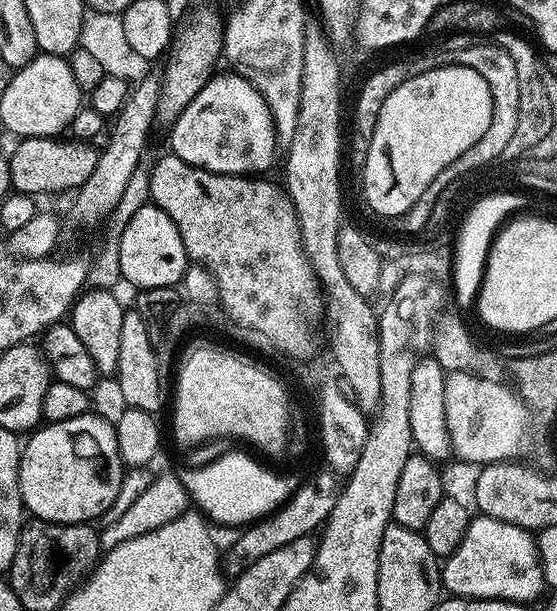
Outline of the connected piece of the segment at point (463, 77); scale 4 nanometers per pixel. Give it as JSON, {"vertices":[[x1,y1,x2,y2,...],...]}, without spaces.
{"vertices":[[433,66,426,72,405,82,393,85,390,96,374,115,374,125,367,139,368,155,364,158,364,198,376,214,393,220,404,214,426,191,430,182,448,164,458,159,466,149,472,148,490,125,492,97,482,76,469,66]]}

